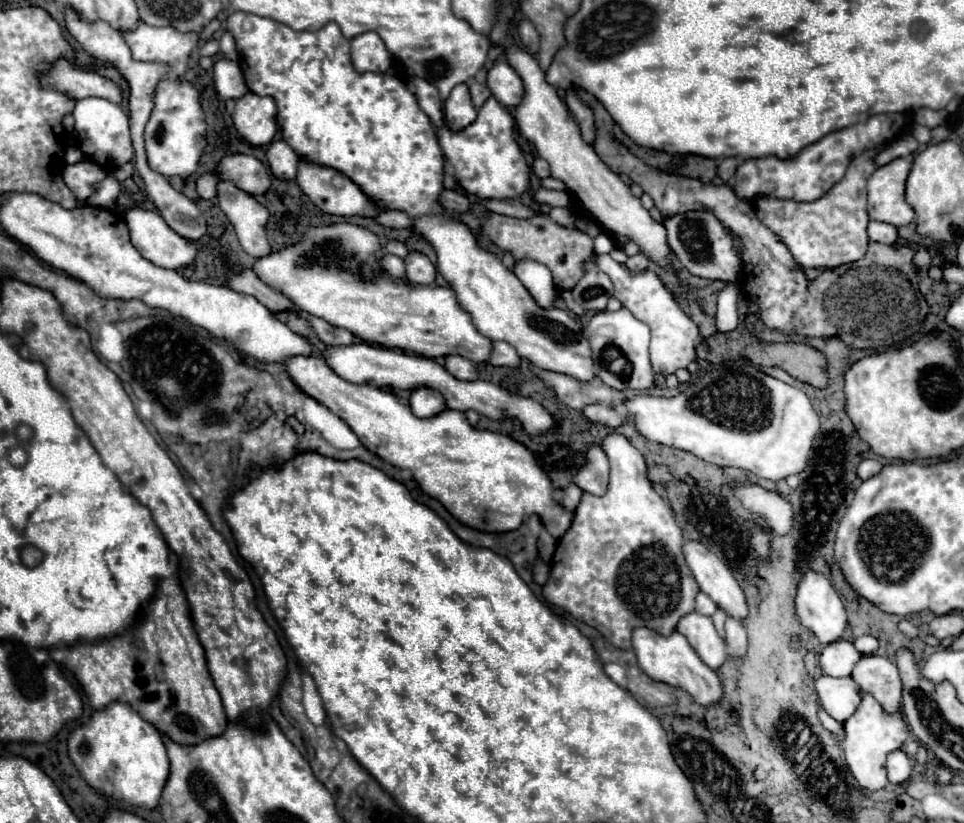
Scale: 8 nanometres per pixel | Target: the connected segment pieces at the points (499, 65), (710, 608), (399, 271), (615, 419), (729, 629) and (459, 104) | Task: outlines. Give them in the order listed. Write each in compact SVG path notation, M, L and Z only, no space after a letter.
M505 59L495 61L493 67L487 71L487 85L495 95L495 99L509 109L517 107L525 97L525 87L521 77Z
M697 593L697 613L701 615L713 615L717 611L717 605L713 605L713 601L709 601L709 597L705 597L705 593Z
M385 255L385 261L381 261L381 265L385 265L385 269L389 269L389 273L393 273L395 277L405 277L405 267L401 257Z
M587 405L583 409L583 417L589 419L591 423L599 423L609 429L617 429L623 423L623 417L615 409L605 407L605 405Z
M727 617L725 621L725 641L727 641L727 649L729 655L735 655L739 659L743 659L747 655L747 633L741 621Z
M457 85L443 103L443 117L449 129L465 129L477 119L477 109L471 103L467 85Z

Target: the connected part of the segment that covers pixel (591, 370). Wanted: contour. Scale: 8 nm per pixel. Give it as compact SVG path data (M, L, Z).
M231 13L227 19L227 31L235 37L239 65L249 89L257 95L269 95L275 99L279 109L277 123L281 127L283 141L289 143L299 157L307 157L319 165L345 173L381 209L405 211L413 219L415 231L419 231L435 249L437 271L451 283L459 305L473 317L475 327L487 339L513 345L521 359L527 359L539 369L563 373L577 381L591 381L597 377L593 351L579 323L575 323L575 319L571 319L563 309L541 309L521 281L505 269L493 253L477 247L473 233L463 223L457 223L443 213L443 207L437 203L437 195L443 191L441 179L445 157L431 119L423 113L417 97L401 79L383 73L357 73L351 63L349 41L343 37L337 23L327 23L317 31L293 31L273 19L249 13Z

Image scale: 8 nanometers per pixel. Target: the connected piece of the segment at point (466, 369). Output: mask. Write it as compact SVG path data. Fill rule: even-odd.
M447 355L445 357L445 369L457 379L465 379L465 381L477 379L475 363L465 359L465 357L459 357L459 355Z

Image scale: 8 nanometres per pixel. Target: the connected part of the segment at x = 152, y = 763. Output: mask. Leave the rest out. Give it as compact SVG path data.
M111 701L103 709L93 711L85 725L69 733L67 747L71 761L91 787L129 805L157 807L165 777L169 775L169 759L159 731L129 703Z

